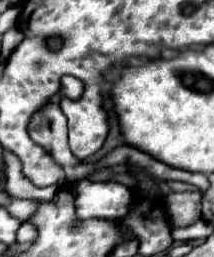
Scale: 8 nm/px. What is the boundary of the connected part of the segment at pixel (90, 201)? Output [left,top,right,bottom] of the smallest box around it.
[75,181,135,221]

